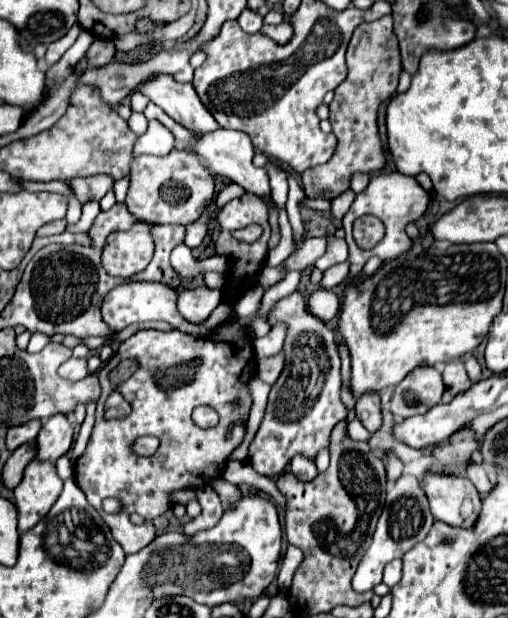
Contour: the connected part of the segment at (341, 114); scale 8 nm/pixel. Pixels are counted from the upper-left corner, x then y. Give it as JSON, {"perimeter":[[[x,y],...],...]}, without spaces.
{"perimeter":[[[382,16],[374,22],[360,24],[346,52],[348,76],[334,90],[334,100],[330,102],[330,124],[332,132],[338,138],[338,150],[330,162],[306,170],[300,180],[308,198],[326,198],[332,200],[350,188],[350,178],[356,172],[374,174],[386,168],[386,154],[378,134],[378,108],[384,100],[394,96],[398,78],[402,72],[398,38],[392,28],[392,16]]]}

